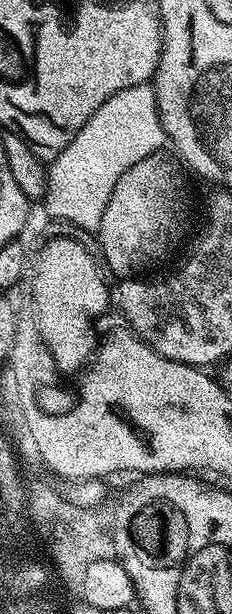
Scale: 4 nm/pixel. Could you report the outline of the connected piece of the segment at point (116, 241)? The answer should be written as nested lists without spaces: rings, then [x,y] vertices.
[[[163,152],[154,153],[142,159],[142,163],[134,163],[126,175],[118,179],[114,191],[110,195],[110,203],[106,203],[106,211],[102,211],[102,223],[98,230],[100,249],[104,252],[103,264],[108,264],[107,272],[113,273],[116,279],[132,279],[143,269],[156,265],[168,253],[168,244],[172,241],[172,232],[180,229],[188,221],[188,185],[184,182],[186,169],[175,156],[164,157]]]

